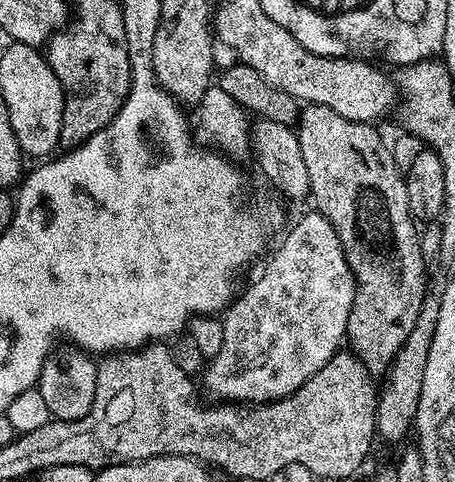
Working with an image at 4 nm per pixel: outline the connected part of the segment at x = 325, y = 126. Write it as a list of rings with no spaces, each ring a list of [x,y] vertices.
[[[306,105],[299,112],[296,122],[300,151],[308,166],[309,200],[314,201],[313,208],[322,213],[328,223],[332,223],[354,276],[356,295],[352,299],[346,328],[348,349],[360,359],[360,363],[364,363],[371,375],[378,375],[389,370],[396,351],[404,339],[408,339],[412,326],[416,324],[416,315],[420,315],[420,307],[428,292],[428,262],[422,258],[420,229],[410,213],[403,170],[392,159],[388,141],[374,129],[377,128],[373,124],[344,119],[344,115],[336,115],[332,107],[319,105]]]

